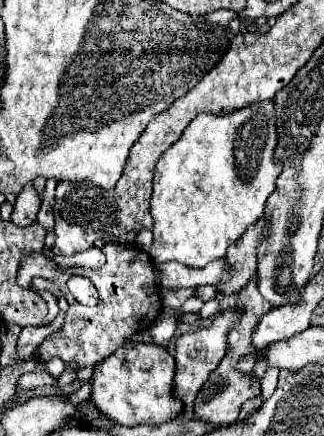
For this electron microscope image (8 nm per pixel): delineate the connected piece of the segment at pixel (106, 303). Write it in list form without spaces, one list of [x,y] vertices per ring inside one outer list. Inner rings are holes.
[[[120,243],[104,245],[104,255],[106,255],[106,265],[102,265],[100,269],[72,267],[68,271],[60,271],[58,265],[42,253],[30,253],[22,259],[20,263],[22,267],[18,269],[18,279],[44,277],[44,279],[54,281],[70,305],[62,327],[50,337],[46,337],[44,343],[38,347],[38,353],[42,355],[42,359],[48,361],[52,357],[60,357],[64,363],[76,363],[78,367],[96,365],[104,357],[112,355],[134,333],[148,331],[158,319],[162,311],[162,301],[160,301],[160,293],[156,287],[154,263],[150,255],[142,249],[134,249],[130,245],[120,245]],[[78,273],[94,281],[94,287],[98,289],[98,295],[100,295],[100,303],[96,307],[80,305],[70,295],[66,283],[72,275],[78,275]]]

